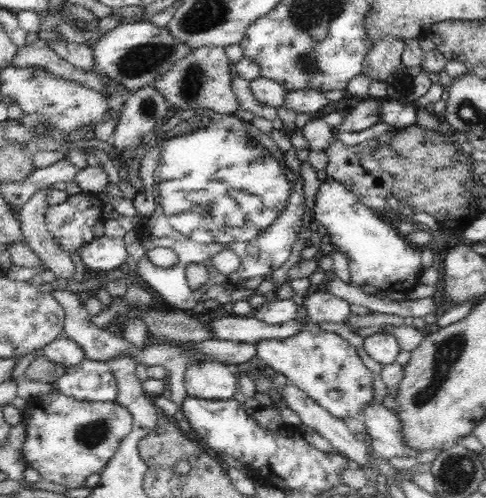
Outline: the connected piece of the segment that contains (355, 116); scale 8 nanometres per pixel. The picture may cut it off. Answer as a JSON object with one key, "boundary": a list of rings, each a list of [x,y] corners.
{"boundary":[[[370,97],[365,101],[359,102],[356,107],[346,116],[343,117],[341,124],[332,128],[334,139],[337,140],[337,133],[339,131],[363,131],[371,125],[381,123],[381,116],[379,116],[379,109],[385,103],[385,99]]]}

